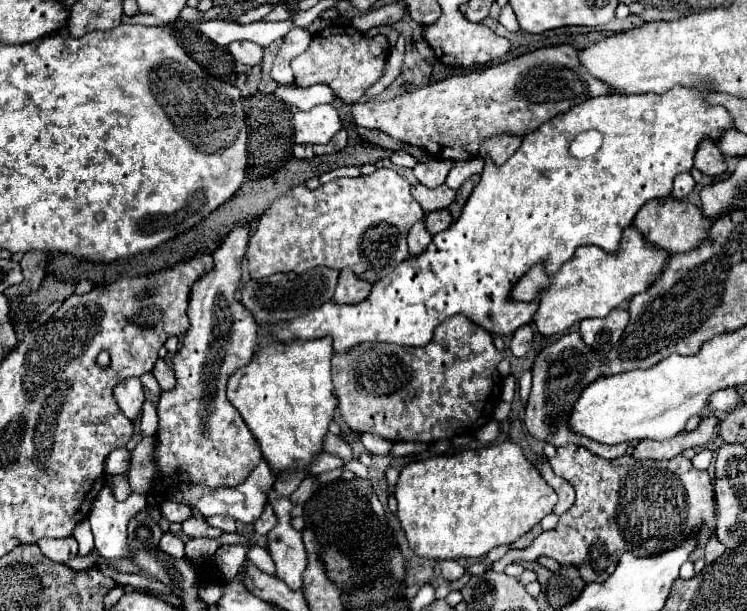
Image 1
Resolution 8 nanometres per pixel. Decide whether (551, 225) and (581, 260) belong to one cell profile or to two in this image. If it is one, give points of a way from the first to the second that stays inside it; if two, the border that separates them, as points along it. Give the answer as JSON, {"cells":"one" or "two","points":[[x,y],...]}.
{"cells":"two","points":[[556,273],[576,252],[576,249],[582,245],[597,245],[608,253]]}

